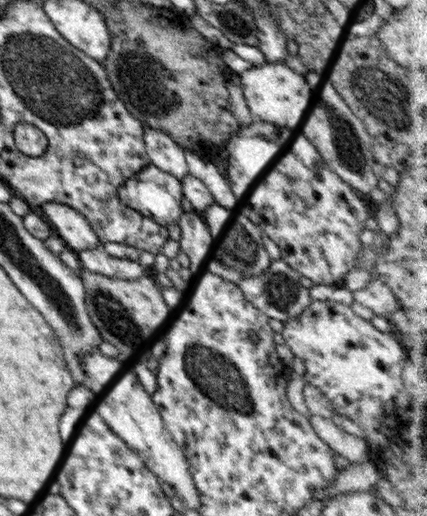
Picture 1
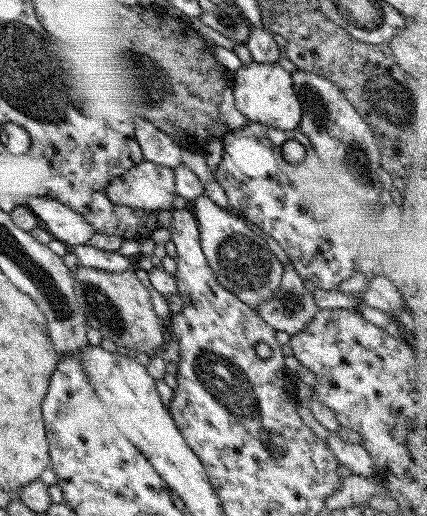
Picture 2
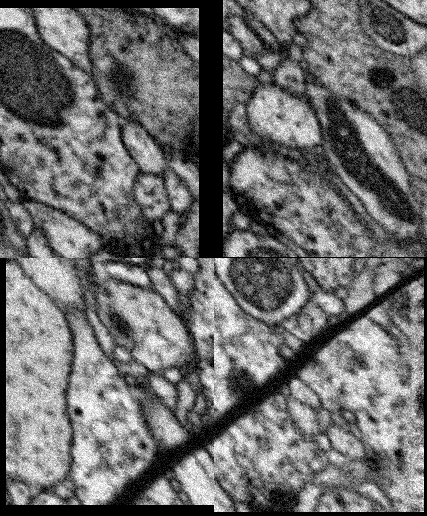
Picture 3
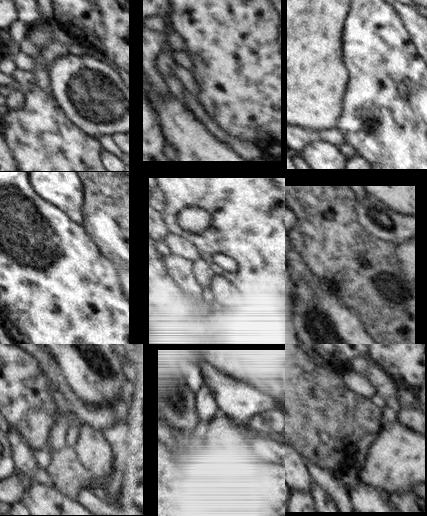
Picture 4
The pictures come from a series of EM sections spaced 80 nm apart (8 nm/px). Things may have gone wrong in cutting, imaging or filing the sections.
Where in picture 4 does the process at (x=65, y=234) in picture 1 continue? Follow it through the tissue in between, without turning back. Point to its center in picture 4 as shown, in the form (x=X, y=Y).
(x=240, y=401)

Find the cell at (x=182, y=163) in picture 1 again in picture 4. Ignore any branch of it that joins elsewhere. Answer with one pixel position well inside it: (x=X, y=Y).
(x=291, y=467)

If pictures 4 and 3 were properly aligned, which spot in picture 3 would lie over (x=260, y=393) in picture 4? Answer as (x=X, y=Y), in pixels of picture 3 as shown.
(x=97, y=233)

